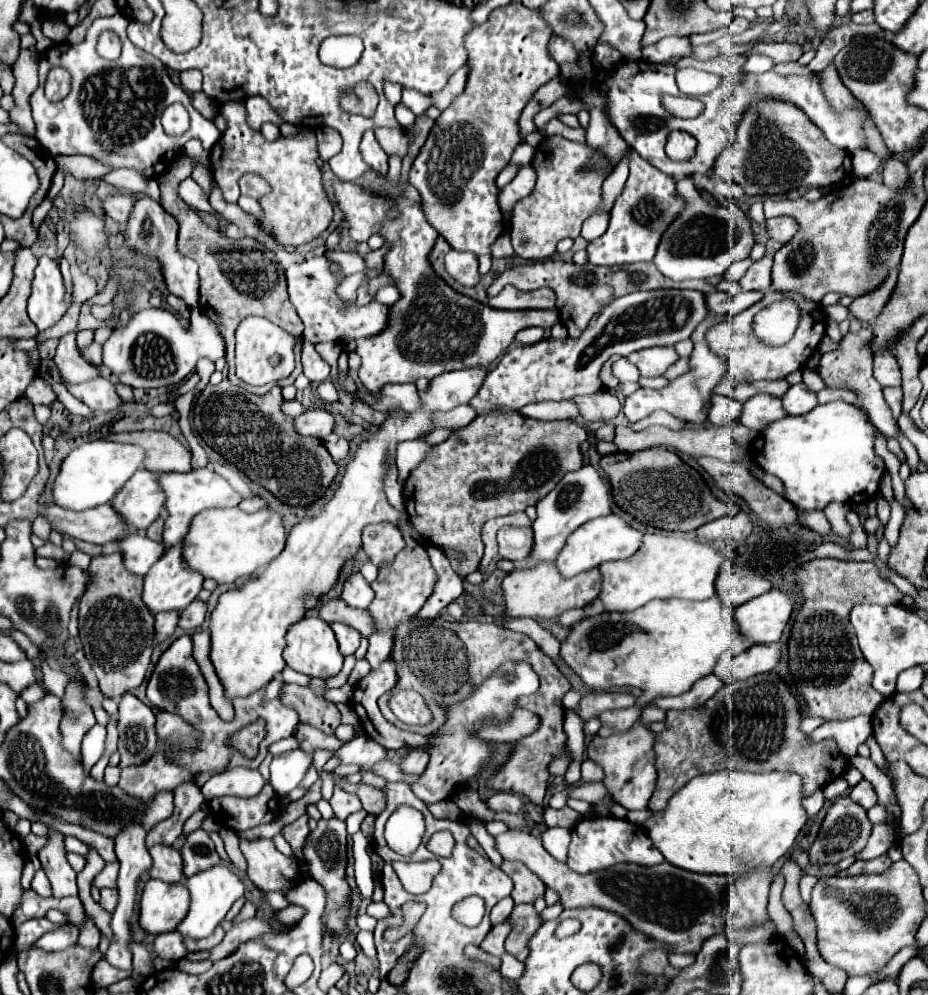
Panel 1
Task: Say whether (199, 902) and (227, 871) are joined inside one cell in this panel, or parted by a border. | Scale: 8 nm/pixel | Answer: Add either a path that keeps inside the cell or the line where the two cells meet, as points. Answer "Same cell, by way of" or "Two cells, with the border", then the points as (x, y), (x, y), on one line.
Same cell, by way of (217, 891)

